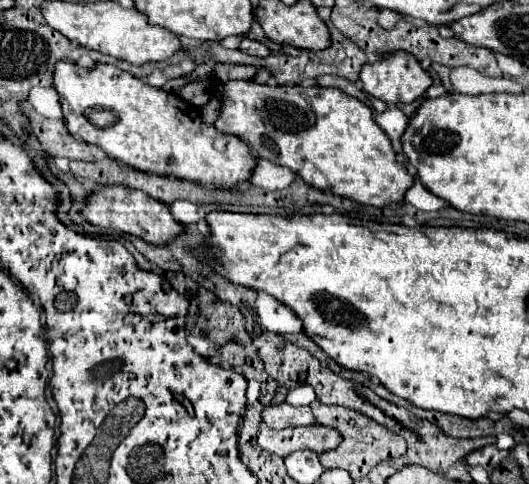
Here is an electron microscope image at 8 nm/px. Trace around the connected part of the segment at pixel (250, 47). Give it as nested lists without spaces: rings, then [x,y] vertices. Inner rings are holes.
[[[245,37],[245,39],[241,41],[239,49],[243,49],[243,51],[249,53],[249,55],[255,55],[255,57],[267,57],[267,55],[271,53],[261,41],[255,41],[255,39],[249,39],[249,37]]]

